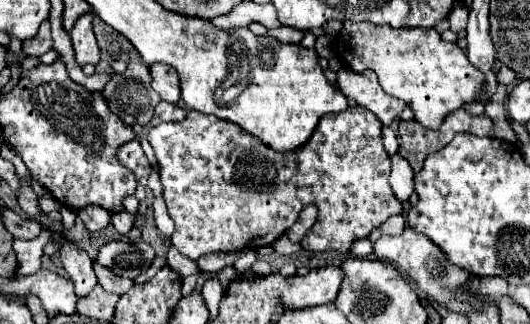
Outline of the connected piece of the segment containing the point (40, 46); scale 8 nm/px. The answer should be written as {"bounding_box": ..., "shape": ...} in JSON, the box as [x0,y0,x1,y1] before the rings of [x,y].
{"bounding_box":[22,21,52,57],"shape":[[[44,21],[40,25],[40,31],[34,39],[28,39],[22,43],[22,51],[24,55],[32,55],[32,57],[40,57],[44,55],[46,51],[52,49],[52,35],[50,35],[50,23]]]}

